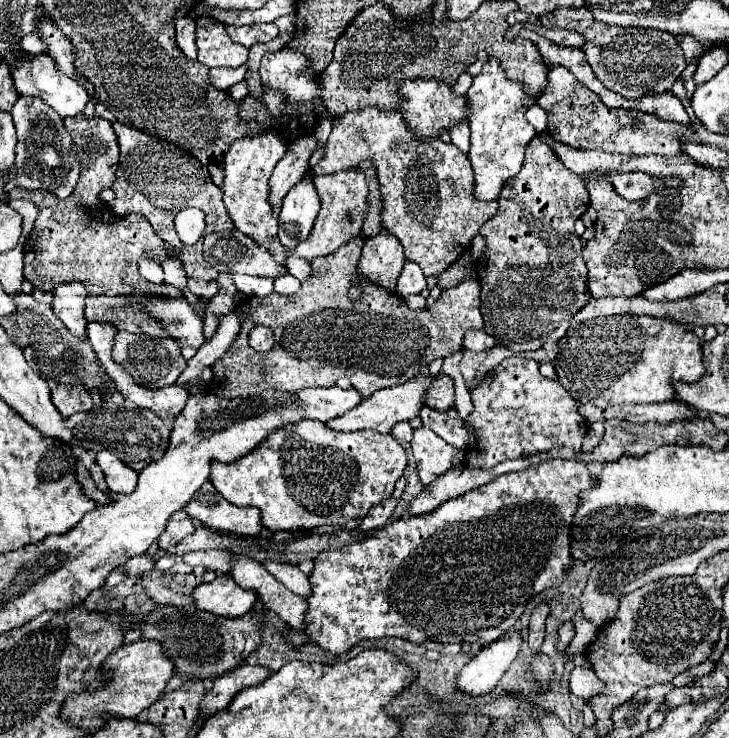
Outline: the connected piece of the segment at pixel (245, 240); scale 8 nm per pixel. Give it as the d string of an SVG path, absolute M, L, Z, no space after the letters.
M222 230L204 236L204 258L218 270L218 272L232 272L232 274L250 274L250 276L268 276L280 278L288 274L288 268L274 260L274 256L260 244L256 244L250 236L244 236L240 230Z

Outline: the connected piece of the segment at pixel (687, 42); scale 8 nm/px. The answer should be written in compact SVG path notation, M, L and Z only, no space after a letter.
M690 36L682 38L682 40L680 40L680 46L682 46L684 56L686 56L686 60L688 60L688 62L690 62L692 58L700 58L700 56L706 52L706 46L700 46L700 44L698 44L698 40L692 40Z

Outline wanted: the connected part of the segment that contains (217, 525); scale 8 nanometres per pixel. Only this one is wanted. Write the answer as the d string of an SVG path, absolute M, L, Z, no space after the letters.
M210 482L200 486L196 496L192 496L188 508L184 508L190 518L204 522L214 530L232 532L238 536L256 538L262 534L264 526L260 524L262 516L258 508L252 506L234 506L226 498L222 498Z

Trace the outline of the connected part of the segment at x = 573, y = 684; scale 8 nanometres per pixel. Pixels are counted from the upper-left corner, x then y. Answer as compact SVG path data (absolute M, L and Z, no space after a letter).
M576 666L570 672L568 682L570 682L570 690L584 700L590 700L590 696L600 694L604 690L604 684L600 684L598 676L590 668L582 668L582 666Z

